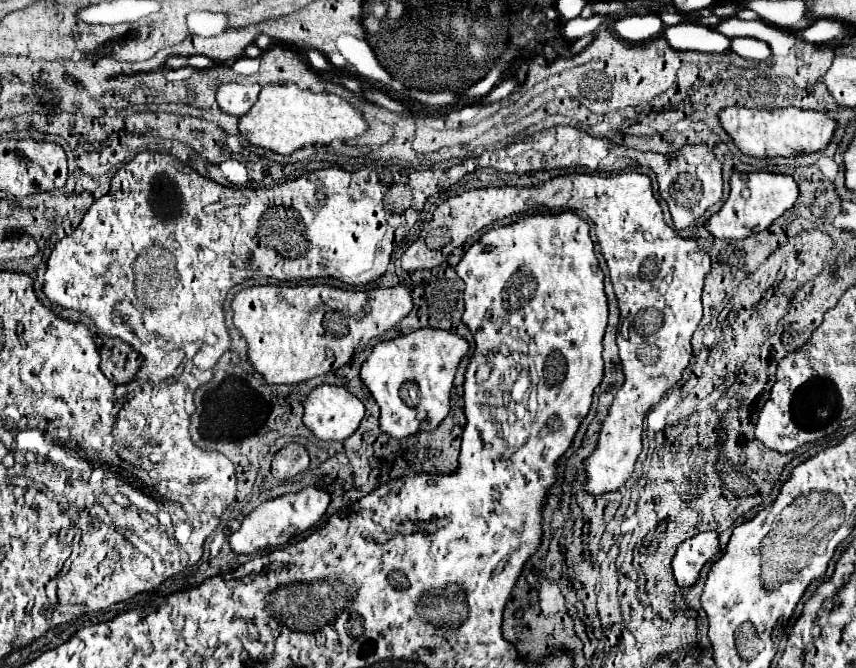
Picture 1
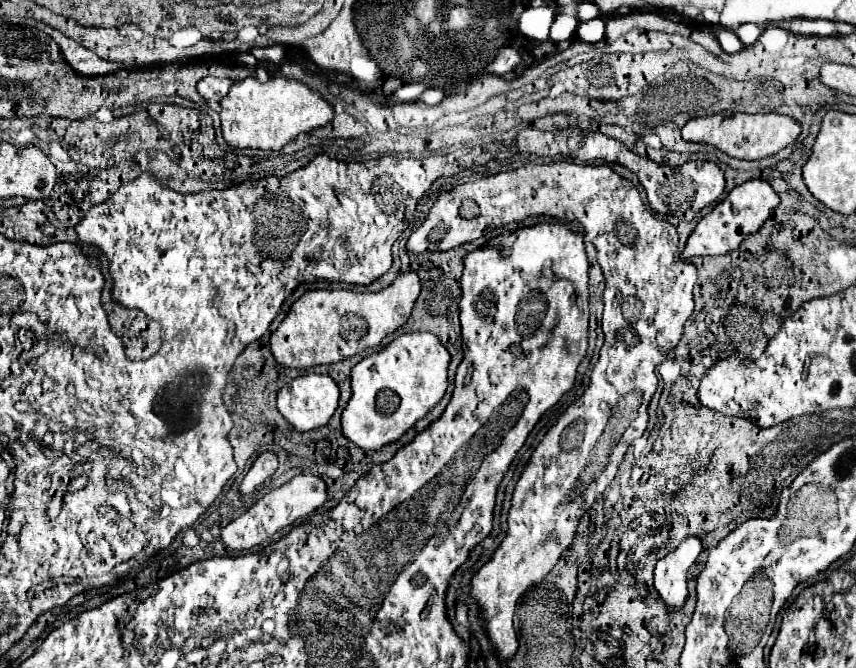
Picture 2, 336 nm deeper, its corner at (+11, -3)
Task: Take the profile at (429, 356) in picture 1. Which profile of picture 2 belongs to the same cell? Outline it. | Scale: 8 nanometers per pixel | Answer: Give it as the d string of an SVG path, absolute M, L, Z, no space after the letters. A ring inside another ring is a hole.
M431 332L395 338L383 350L363 358L351 370L353 396L343 410L343 434L363 450L379 450L401 438L445 394L449 352Z

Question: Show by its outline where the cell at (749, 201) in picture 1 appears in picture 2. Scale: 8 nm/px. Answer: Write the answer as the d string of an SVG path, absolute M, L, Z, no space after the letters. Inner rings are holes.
M749 180L741 186L735 186L723 202L719 202L707 216L701 218L697 228L691 232L685 250L681 252L683 258L691 256L721 256L739 248L739 244L753 232L761 228L761 224L769 218L773 208L779 206L779 196L773 188L763 180Z

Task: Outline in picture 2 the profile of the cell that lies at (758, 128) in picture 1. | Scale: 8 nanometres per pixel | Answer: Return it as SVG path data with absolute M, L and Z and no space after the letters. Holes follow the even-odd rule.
M719 112L719 114L711 114L711 116L693 118L681 128L683 140L711 144L711 146L723 150L725 154L729 154L733 158L741 158L741 160L759 160L759 158L771 156L771 154L779 152L781 148L793 144L799 134L801 134L801 126L793 118L781 116L775 112L771 112L771 114Z

